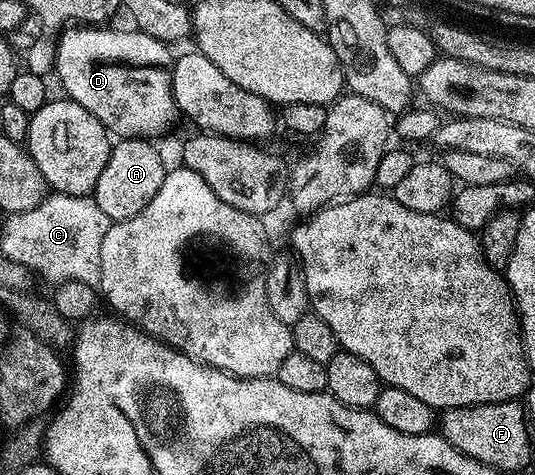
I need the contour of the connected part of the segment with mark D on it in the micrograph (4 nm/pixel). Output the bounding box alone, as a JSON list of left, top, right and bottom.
[54,27,177,139]

